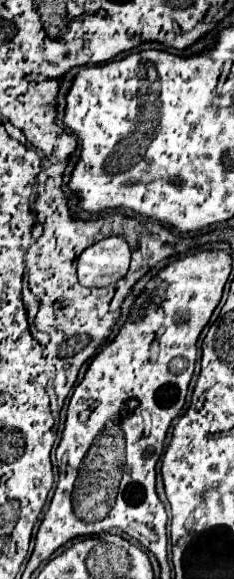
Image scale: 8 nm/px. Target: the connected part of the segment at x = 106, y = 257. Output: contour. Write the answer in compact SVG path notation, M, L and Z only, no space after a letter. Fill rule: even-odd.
M109 236L89 246L77 260L77 276L81 284L109 286L127 274L129 268L129 246L125 238Z

